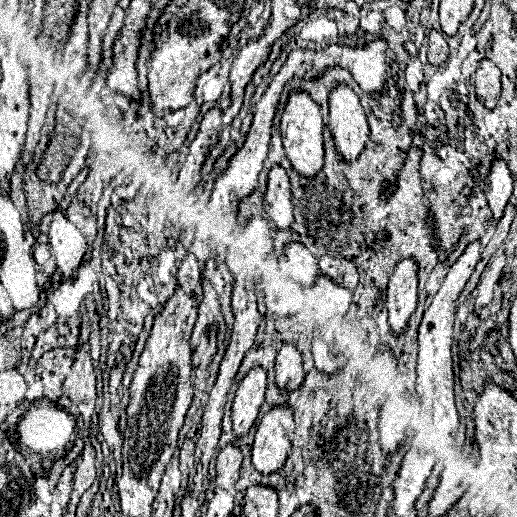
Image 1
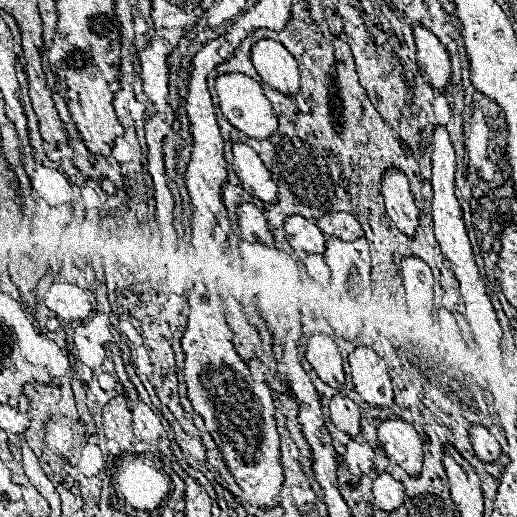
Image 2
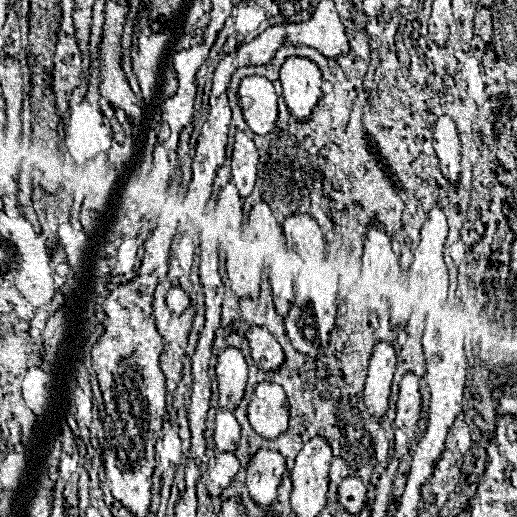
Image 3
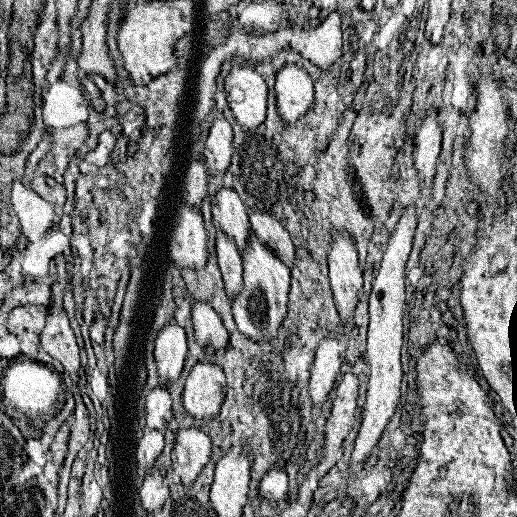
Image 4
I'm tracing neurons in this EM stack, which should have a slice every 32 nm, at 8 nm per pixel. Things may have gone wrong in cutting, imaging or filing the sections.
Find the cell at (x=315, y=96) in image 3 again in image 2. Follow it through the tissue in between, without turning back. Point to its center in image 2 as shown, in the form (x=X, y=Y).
(x=273, y=61)

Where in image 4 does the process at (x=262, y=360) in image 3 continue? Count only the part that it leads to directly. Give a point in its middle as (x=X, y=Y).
(x=211, y=335)

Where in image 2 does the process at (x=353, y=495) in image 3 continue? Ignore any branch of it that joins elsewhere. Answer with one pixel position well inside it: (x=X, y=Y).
(x=487, y=448)

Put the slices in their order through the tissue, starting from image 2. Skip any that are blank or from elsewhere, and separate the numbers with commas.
2, 1, 4, 3

